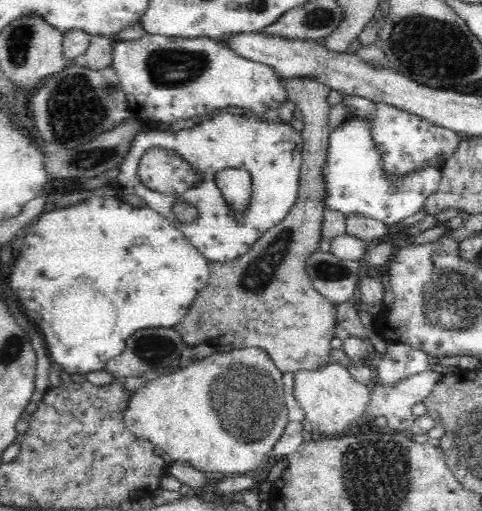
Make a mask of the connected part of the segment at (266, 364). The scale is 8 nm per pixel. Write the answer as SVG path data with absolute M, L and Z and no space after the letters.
M234 348L233 350L229 350L229 352L213 352L213 355L195 360L195 363L191 363L187 367L185 365L175 367L167 375L150 376L147 385L143 385L141 389L135 390L133 395L131 395L124 421L127 429L131 430L135 437L149 441L154 446L160 447L174 461L187 462L191 467L201 472L213 471L215 473L215 471L219 471L219 473L247 475L249 471L257 469L263 459L267 459L267 455L280 441L281 435L283 435L282 433L287 428L289 420L283 390L283 376L284 374L275 366L275 363L271 360L271 356L263 348Z

